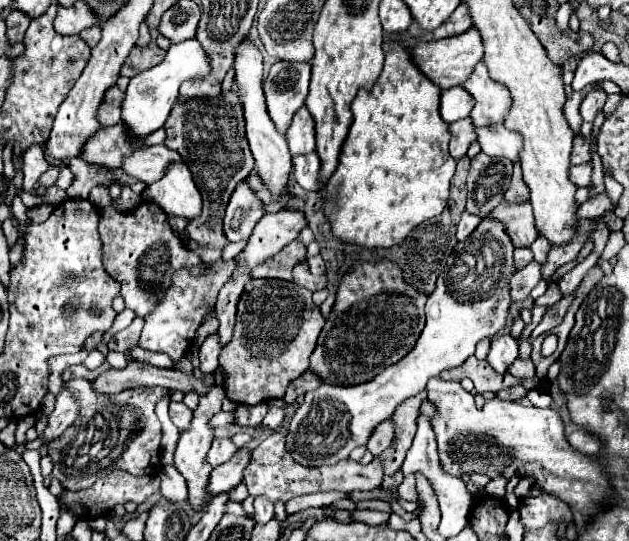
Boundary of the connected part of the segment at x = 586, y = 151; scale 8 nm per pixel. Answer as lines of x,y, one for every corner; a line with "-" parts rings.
574,135
574,147
572,147
572,155
570,155
570,163
573,166
582,165
591,161
592,137
582,137
582,135

